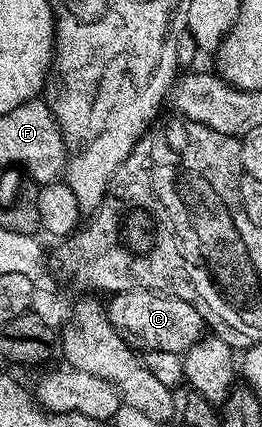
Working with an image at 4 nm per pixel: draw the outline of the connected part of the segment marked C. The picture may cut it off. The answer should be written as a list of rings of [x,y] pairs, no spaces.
[[[138,290],[113,294],[107,300],[106,314],[114,329],[133,344],[141,343],[141,348],[178,356],[183,356],[195,343],[199,343],[206,331],[204,319],[194,304],[162,292]]]

